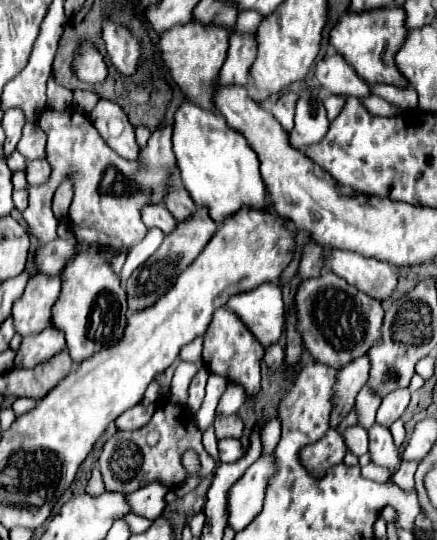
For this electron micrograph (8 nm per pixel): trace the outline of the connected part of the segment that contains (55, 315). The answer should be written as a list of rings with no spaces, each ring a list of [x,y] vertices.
[[[82,248],[82,252],[62,270],[62,294],[52,310],[52,324],[66,334],[66,346],[72,360],[78,364],[98,350],[118,344],[124,336],[128,318],[126,292],[120,286],[120,276],[110,268],[106,256],[98,248]]]

